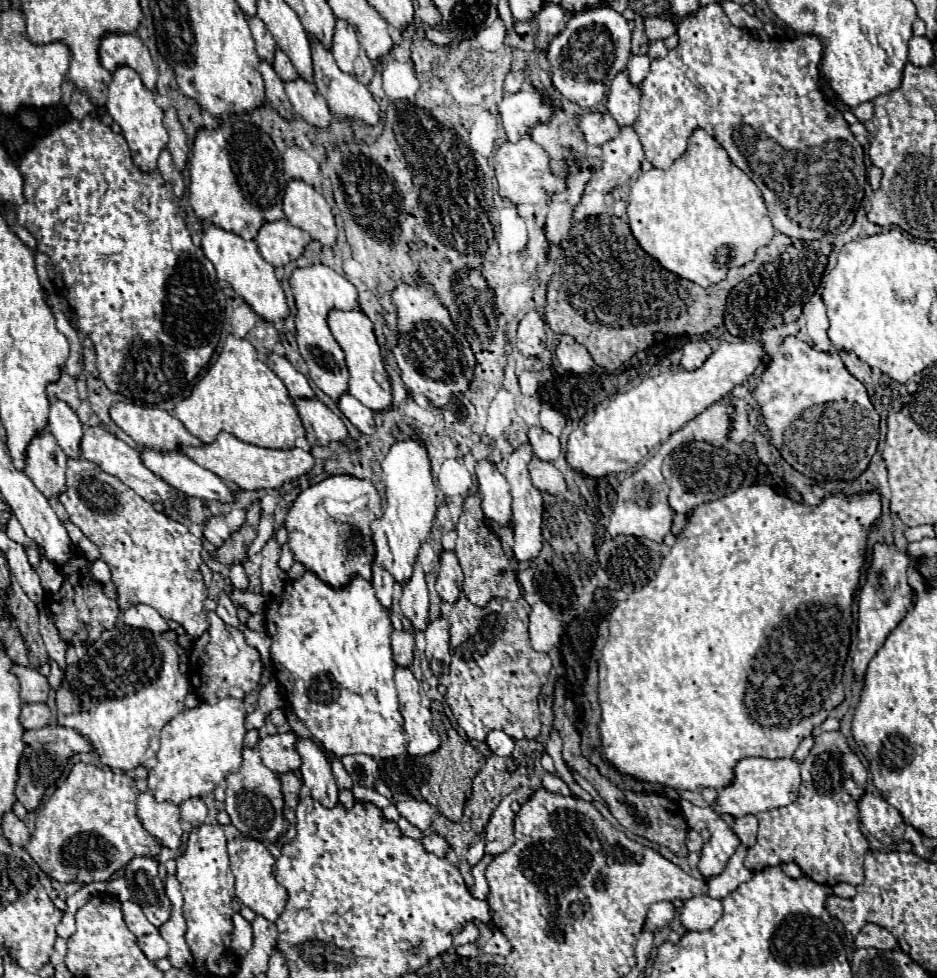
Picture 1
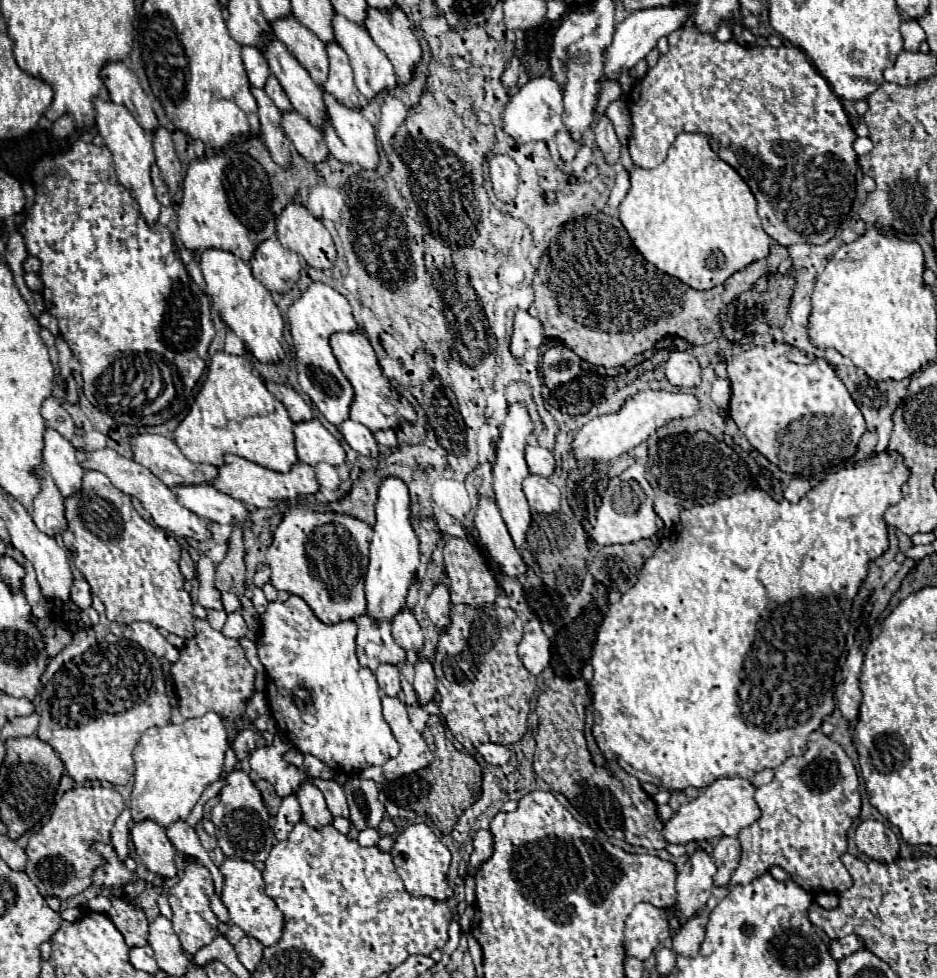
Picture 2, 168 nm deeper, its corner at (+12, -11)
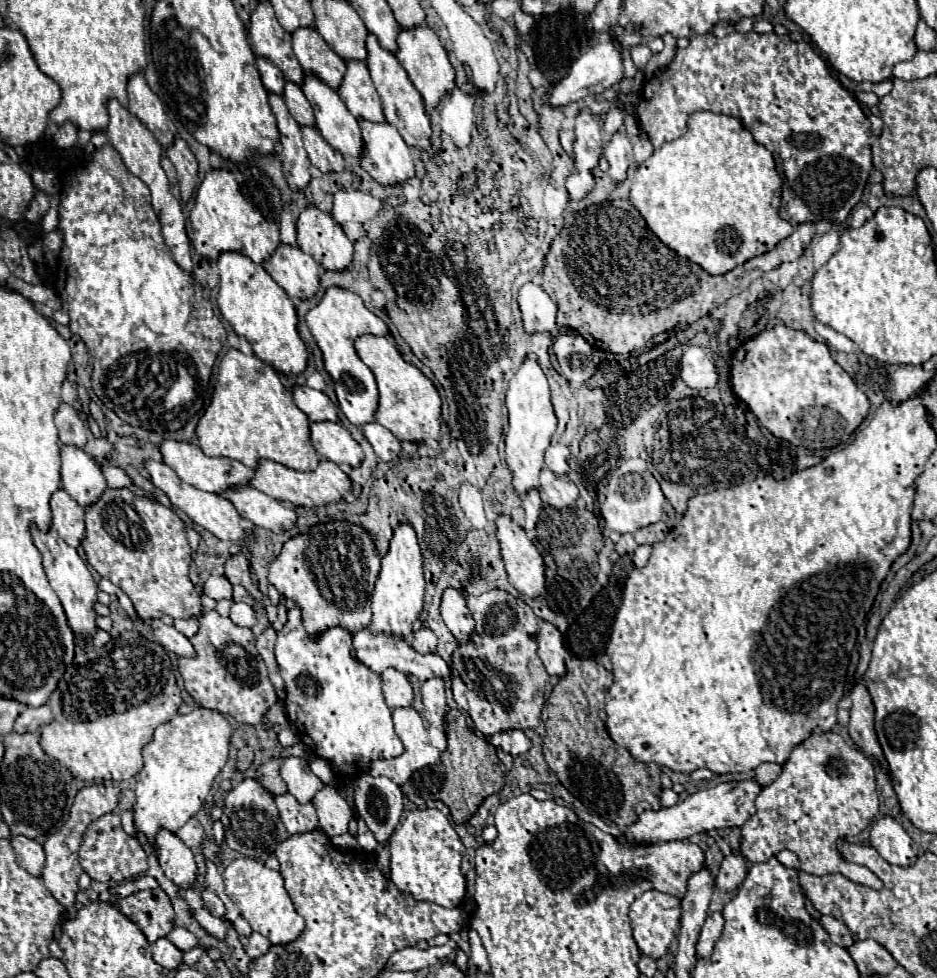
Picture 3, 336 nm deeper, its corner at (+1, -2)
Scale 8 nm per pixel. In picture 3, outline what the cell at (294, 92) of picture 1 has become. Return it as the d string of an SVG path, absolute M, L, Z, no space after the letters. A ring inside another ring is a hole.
M301 127L301 133L303 133L303 143L307 149L307 155L317 169L321 169L323 173L343 171L343 155L337 149L333 149L331 145L327 145L327 141L319 133L319 129Z

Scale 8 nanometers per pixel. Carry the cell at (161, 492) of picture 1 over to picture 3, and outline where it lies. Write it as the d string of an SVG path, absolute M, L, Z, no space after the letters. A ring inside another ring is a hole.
M147 459L147 461L145 461L145 469L147 469L149 475L151 475L151 483L153 483L157 489L161 489L161 491L169 497L169 501L171 501L175 507L179 507L181 511L185 511L187 517L189 517L195 525L199 525L199 527L211 531L211 533L213 533L215 537L219 537L221 541L241 541L241 539L247 539L247 537L249 537L249 531L239 525L239 519L241 519L239 513L235 511L235 507L233 507L227 499L219 497L217 493L207 493L207 491L201 491L201 489L195 489L193 485L183 483L183 481L177 477L177 473L175 473L169 465L165 465L165 463L161 463L161 461Z

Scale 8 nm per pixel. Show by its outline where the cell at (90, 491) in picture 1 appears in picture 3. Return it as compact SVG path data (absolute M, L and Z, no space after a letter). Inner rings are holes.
M105 489L103 495L85 509L85 523L87 533L81 545L89 565L101 577L121 587L121 591L133 601L133 607L143 621L161 619L163 615L171 615L173 619L191 619L201 615L201 597L187 577L191 549L185 535L185 523L169 507L145 495L137 495L131 489Z

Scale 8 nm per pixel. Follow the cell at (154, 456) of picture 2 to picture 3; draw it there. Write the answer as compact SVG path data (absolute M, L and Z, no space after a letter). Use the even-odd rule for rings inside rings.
M165 439L159 443L159 451L163 455L163 463L167 463L171 469L175 469L175 473L179 475L181 481L201 489L201 491L211 491L211 493L221 493L223 489L229 487L237 487L237 485L247 485L249 479L253 477L253 469L245 467L243 463L235 461L235 459L225 459L225 457L207 457L197 445L189 443L189 441L171 441Z

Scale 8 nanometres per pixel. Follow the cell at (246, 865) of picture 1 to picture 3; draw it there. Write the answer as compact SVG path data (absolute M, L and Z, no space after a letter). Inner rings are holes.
M243 857L243 859L231 861L225 867L223 879L225 879L225 891L227 891L229 899L239 907L241 917L247 919L247 923L253 927L253 931L265 935L273 945L289 943L295 937L299 937L305 923L297 915L297 911L283 887L283 877L279 871L267 869L261 861Z

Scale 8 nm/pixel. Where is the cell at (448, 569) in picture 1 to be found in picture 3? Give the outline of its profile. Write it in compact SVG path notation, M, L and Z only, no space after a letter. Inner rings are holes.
M447 587L441 597L441 615L449 631L457 641L467 641L475 629L475 621L465 605L465 595L461 589Z

